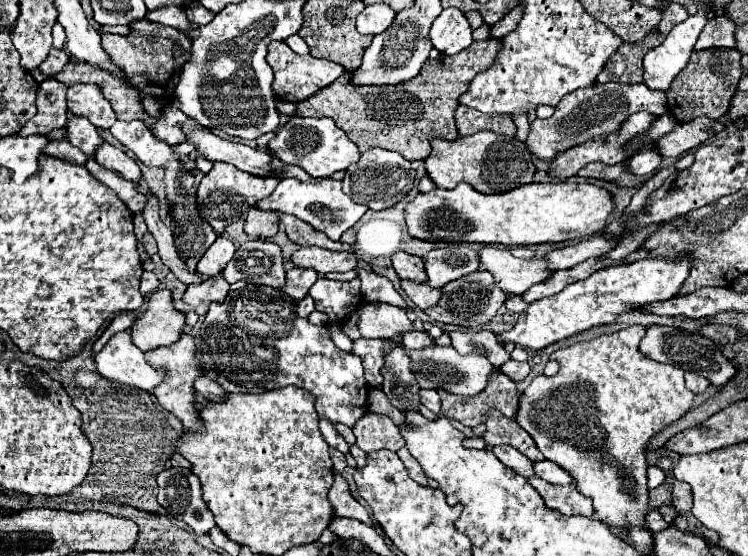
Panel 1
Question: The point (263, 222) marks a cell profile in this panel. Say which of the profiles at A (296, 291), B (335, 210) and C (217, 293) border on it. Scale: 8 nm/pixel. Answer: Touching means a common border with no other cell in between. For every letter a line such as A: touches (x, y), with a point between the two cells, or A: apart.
A: apart
B: touches (265, 209)
C: apart

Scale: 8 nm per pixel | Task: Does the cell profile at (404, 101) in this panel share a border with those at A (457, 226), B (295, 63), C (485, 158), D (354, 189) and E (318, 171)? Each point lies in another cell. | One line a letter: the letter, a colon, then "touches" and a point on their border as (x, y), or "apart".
A: apart
B: touches (322, 88)
C: touches (443, 139)
D: touches (388, 150)
E: touches (337, 125)

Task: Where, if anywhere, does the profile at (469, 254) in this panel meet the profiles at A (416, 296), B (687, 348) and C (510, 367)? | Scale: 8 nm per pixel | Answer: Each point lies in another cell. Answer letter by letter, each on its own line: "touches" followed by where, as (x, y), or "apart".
A: touches (432, 287)
B: apart
C: apart

